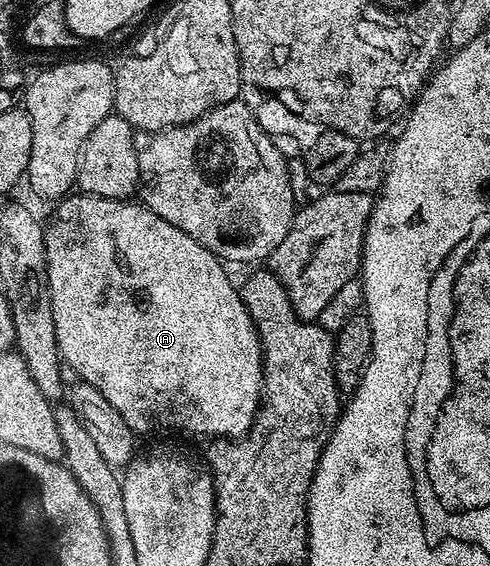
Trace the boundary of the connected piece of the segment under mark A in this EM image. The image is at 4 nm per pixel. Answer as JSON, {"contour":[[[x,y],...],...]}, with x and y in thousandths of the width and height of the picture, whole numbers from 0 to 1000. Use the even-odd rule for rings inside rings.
{"contour":[[[149,339],[122,352],[92,399],[92,451],[96,452],[96,495],[104,544],[112,558],[116,618],[127,641],[159,663],[163,673],[190,682],[243,728],[257,753],[273,769],[304,767],[310,760],[380,760],[386,767],[429,767],[429,776],[498,774],[524,737],[524,719],[537,708],[537,648],[533,643],[533,595],[524,592],[506,544],[496,537],[492,514],[467,493],[453,458],[431,447],[406,424],[382,417],[357,396],[316,382],[286,355],[253,350],[212,350],[171,339]]]}

